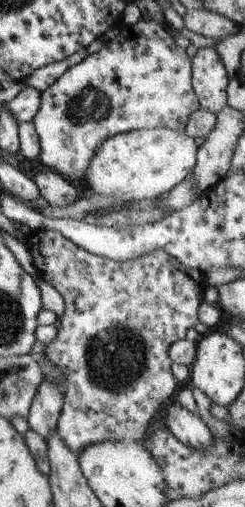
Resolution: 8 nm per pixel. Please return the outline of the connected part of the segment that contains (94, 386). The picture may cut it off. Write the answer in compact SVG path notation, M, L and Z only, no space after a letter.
M51 230L31 231L30 235L26 237L24 246L29 256L31 256L31 262L37 270L39 278L47 282L63 300L63 314L61 314L61 317L56 323L57 336L47 344L43 354L65 376L66 384L63 387L63 404L61 404L61 411L56 424L57 436L63 440L63 444L67 446L67 449L75 454L81 452L85 446L99 444L99 442L115 442L115 440L123 439L133 440L135 442L141 441L149 430L148 426L155 412L162 413L167 404L172 401L171 398L173 392L175 392L177 382L170 372L172 361L169 359L168 349L177 340L185 339L188 328L193 327L197 322L197 308L202 302L205 286L207 285L205 277L199 270L185 268L185 266L180 265L175 258L166 254L163 250L153 250L153 252L149 252L145 256L135 258L135 260L115 262L86 252L83 248L77 247L75 244L69 242L67 238L63 238L59 232Z

